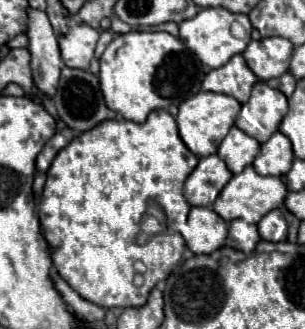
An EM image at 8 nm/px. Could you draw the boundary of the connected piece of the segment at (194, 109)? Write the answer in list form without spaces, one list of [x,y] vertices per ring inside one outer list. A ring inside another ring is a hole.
[[[197,92],[195,96],[191,96],[179,104],[179,114],[177,114],[179,136],[183,138],[185,146],[199,158],[215,154],[221,140],[227,136],[229,128],[235,124],[239,108],[241,108],[241,104],[233,96],[217,94],[217,92]]]

